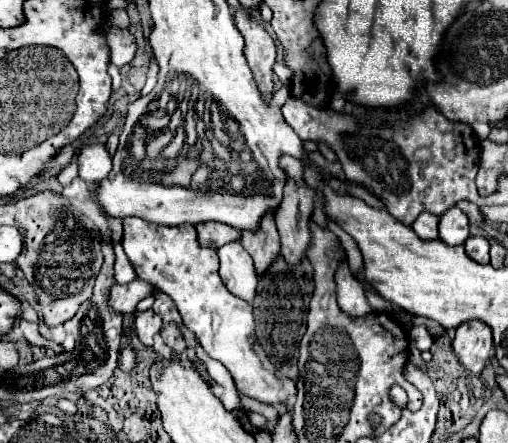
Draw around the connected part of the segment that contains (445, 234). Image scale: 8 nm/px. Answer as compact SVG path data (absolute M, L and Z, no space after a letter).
M451 207L439 217L439 239L443 239L447 245L463 245L469 237L469 219L467 215Z

